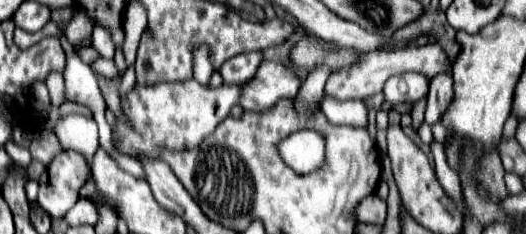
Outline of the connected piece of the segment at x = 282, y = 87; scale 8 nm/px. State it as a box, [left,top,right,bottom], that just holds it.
[239,61,299,113]

